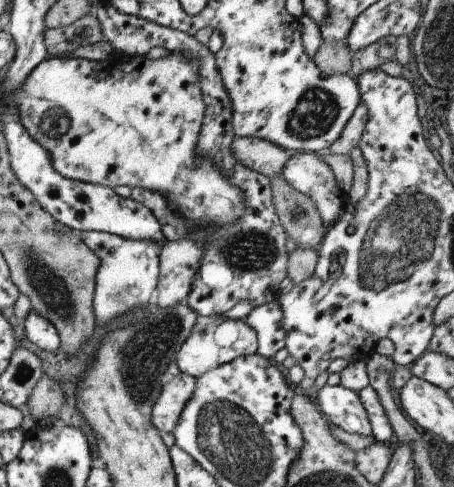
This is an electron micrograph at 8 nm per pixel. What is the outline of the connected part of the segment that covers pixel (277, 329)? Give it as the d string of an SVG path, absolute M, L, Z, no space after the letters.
M279 301L257 306L243 321L256 333L257 353L266 360L274 361L276 353L285 347L286 336Z

